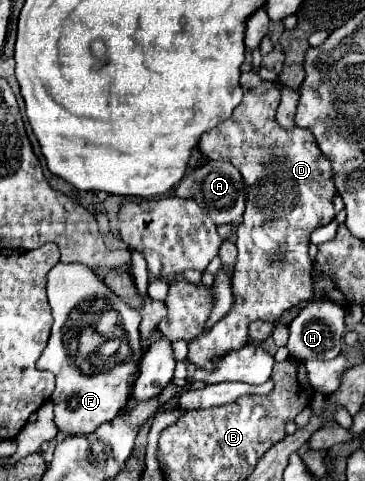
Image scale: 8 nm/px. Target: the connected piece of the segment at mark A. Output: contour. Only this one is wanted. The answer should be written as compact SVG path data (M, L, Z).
M207 161L207 163L203 163L199 169L195 169L189 175L185 175L185 179L175 189L175 195L183 197L183 199L195 199L203 207L203 211L207 211L207 215L217 225L233 223L245 211L245 185L243 185L243 177L237 171L237 167L233 167L227 161Z

